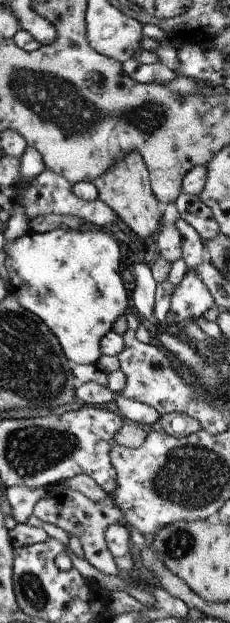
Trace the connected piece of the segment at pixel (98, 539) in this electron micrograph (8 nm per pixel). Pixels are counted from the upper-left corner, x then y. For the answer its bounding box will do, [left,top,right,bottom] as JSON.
[31,490,124,576]

